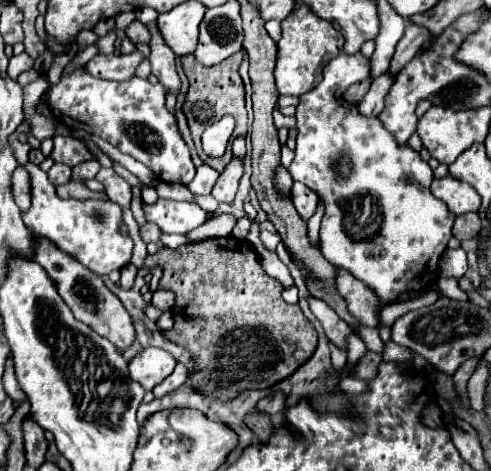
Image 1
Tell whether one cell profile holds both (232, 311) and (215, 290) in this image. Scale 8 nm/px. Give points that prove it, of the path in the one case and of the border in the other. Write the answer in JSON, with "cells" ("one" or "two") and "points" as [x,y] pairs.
{"cells":"one","points":[[228,298]]}

